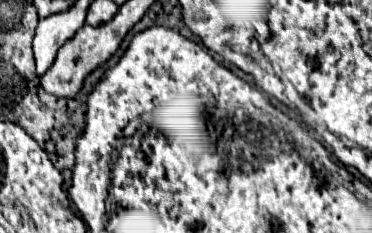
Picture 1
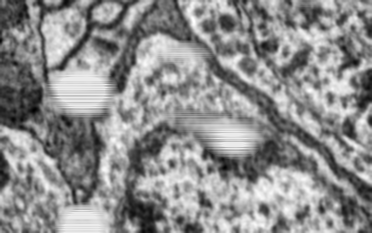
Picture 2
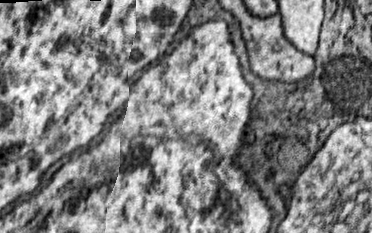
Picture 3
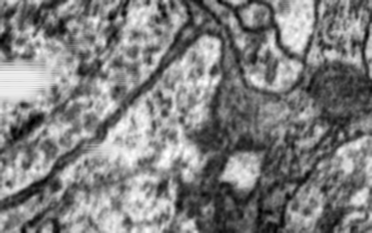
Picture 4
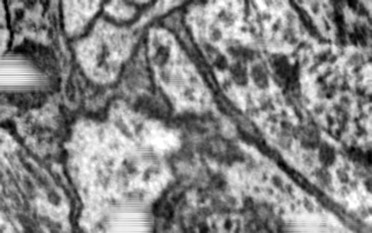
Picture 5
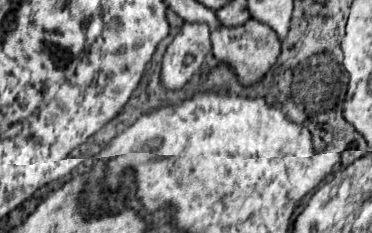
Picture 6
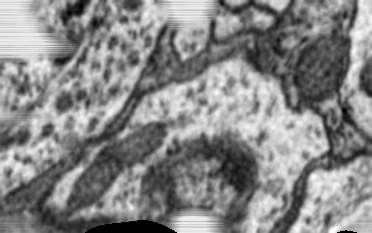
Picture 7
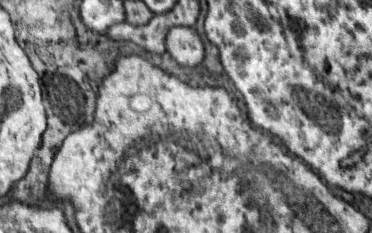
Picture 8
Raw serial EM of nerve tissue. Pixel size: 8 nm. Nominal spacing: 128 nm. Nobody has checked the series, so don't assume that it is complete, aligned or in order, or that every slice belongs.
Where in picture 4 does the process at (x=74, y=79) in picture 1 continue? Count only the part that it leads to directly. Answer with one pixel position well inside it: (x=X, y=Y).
(x=267, y=67)

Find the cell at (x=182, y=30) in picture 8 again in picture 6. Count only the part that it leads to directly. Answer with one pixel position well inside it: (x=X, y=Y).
(x=187, y=53)

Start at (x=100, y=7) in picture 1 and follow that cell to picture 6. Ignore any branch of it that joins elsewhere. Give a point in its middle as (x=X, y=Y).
(x=237, y=14)

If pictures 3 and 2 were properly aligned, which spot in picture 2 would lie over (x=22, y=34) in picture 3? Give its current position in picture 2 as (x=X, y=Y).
(x=347, y=23)

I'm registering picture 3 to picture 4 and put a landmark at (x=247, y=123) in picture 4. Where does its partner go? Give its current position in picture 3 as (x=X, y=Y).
(x=249, y=112)

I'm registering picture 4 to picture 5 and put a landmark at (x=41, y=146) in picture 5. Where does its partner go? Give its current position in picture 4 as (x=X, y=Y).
(x=318, y=157)

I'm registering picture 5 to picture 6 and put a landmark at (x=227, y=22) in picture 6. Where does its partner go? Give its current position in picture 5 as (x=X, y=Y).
(x=130, y=16)

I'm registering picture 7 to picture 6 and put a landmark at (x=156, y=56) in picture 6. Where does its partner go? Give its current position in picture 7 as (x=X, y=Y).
(x=163, y=44)

